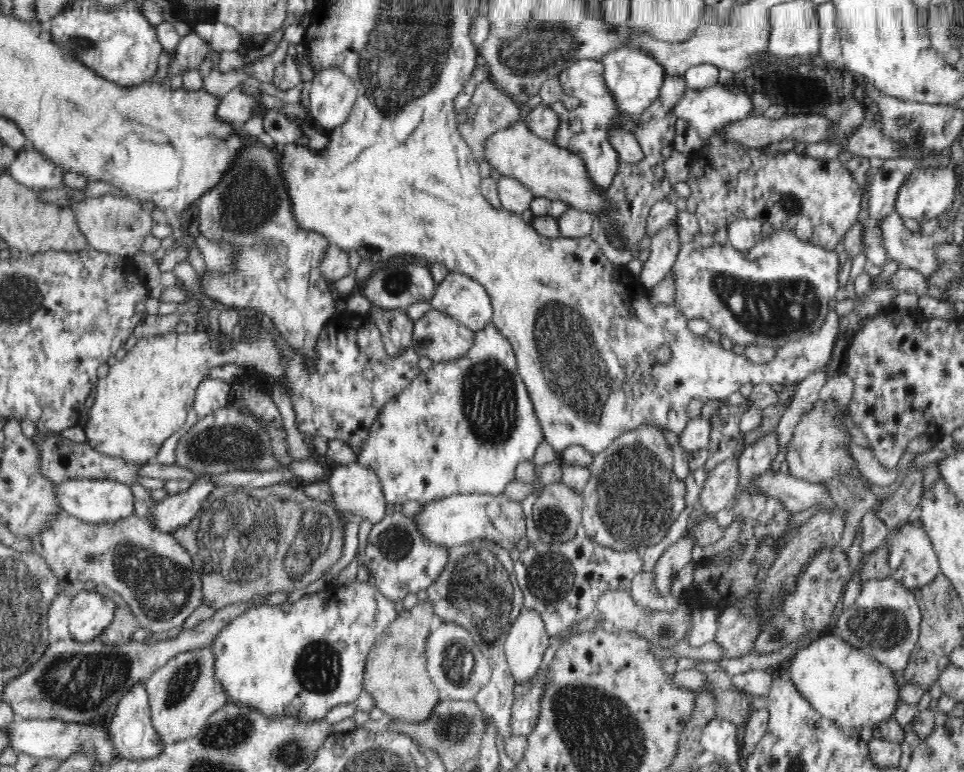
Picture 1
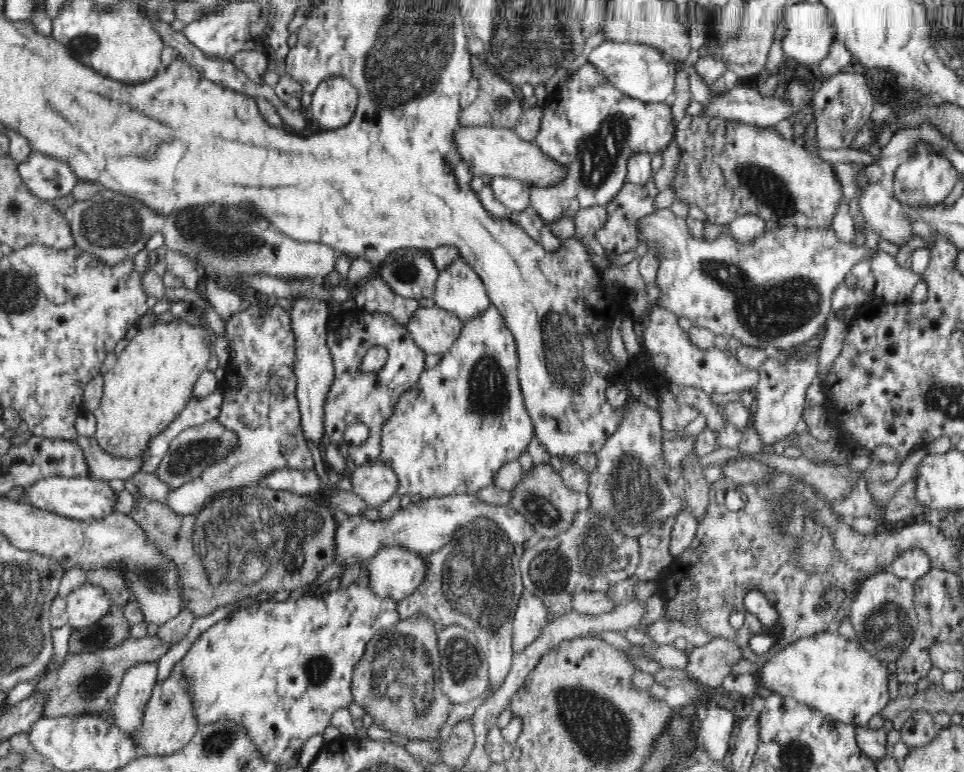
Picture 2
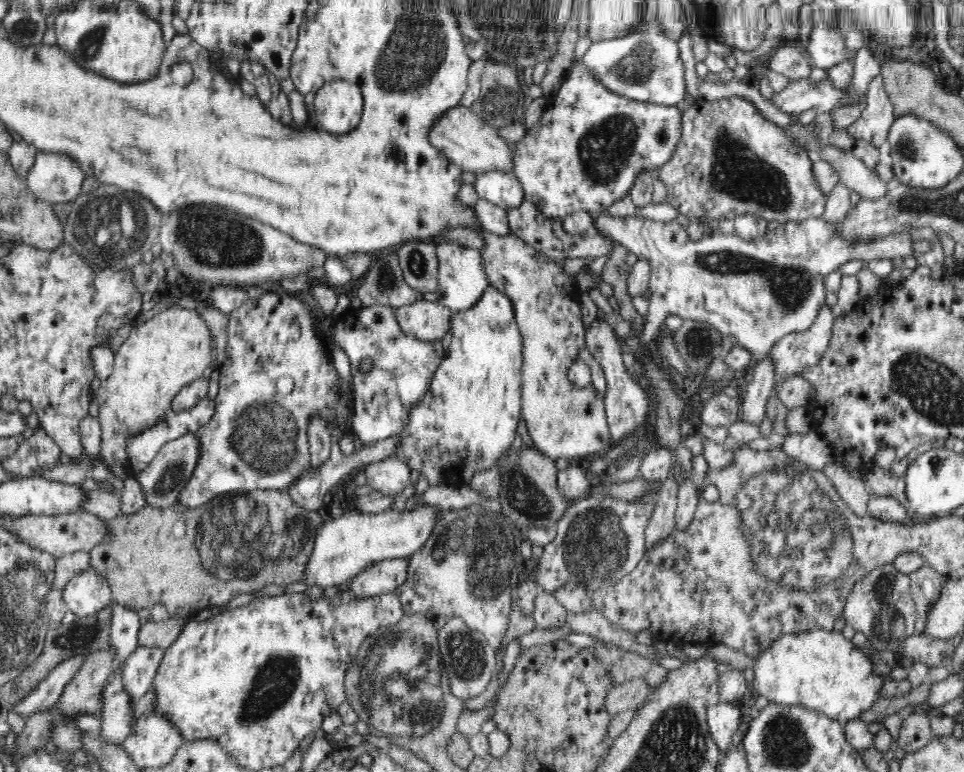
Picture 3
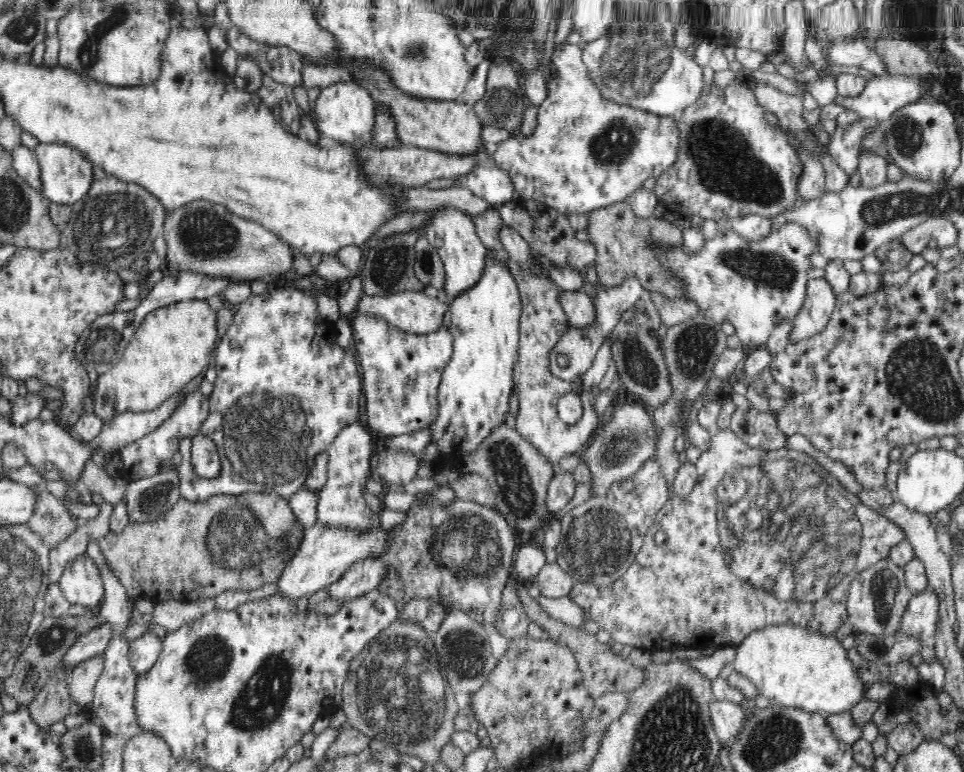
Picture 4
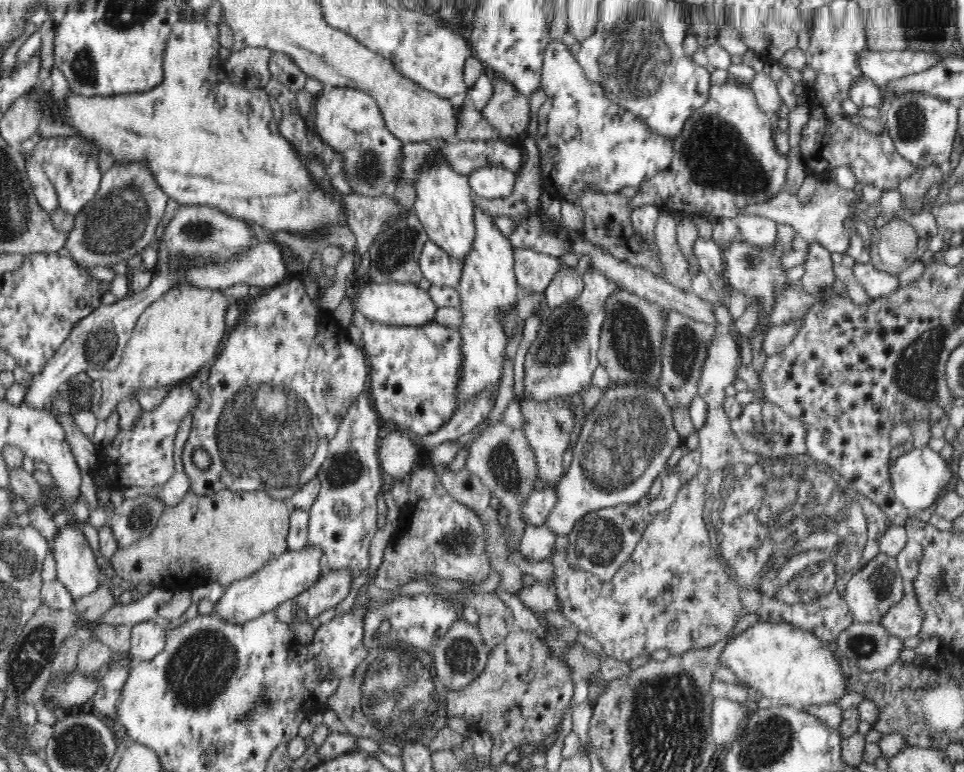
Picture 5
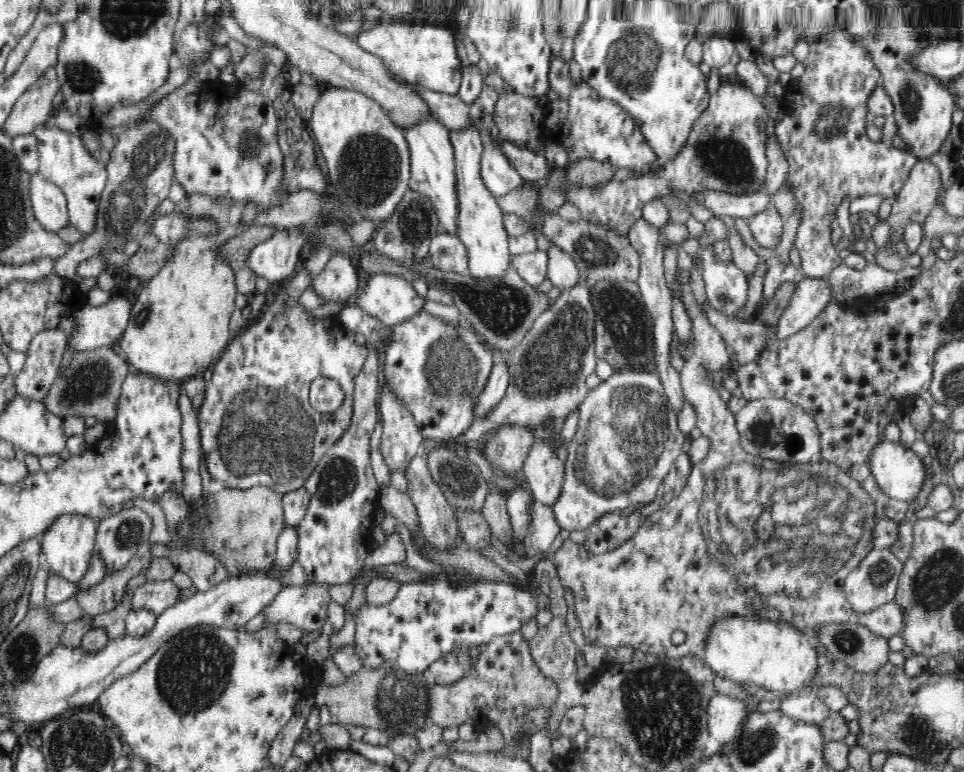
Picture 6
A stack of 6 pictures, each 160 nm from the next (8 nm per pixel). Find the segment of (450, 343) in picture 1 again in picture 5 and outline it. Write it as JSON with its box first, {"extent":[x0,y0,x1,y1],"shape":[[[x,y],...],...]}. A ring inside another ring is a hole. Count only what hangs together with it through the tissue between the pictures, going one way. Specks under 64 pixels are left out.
{"extent":[353,281,439,326],"shape":[[[366,281],[360,287],[358,298],[353,301],[353,304],[359,317],[388,326],[422,326],[435,322],[434,314],[439,307],[428,292],[412,283],[400,282],[376,284]]]}

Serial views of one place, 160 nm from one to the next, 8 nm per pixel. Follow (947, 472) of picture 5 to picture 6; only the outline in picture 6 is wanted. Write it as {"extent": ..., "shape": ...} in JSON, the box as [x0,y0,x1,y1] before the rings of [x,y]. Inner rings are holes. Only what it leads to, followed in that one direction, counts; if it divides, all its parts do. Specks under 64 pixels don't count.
{"extent":[870,440,926,504],"shape":[[[884,440],[870,454],[870,471],[890,499],[908,504],[918,497],[926,478],[922,459],[900,442]]]}

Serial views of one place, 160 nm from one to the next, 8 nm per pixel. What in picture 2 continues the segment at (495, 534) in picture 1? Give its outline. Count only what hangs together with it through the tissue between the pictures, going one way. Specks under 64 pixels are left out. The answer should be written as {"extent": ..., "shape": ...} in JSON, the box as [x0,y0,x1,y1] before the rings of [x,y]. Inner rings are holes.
{"extent":[333,495,534,568],"shape":[[[449,495],[442,496],[440,498],[431,497],[428,499],[422,499],[418,504],[410,503],[405,509],[399,509],[395,512],[394,516],[390,517],[387,521],[370,521],[361,515],[349,516],[349,519],[345,519],[342,522],[336,524],[333,532],[333,548],[336,553],[336,563],[343,564],[345,568],[349,568],[356,564],[360,564],[363,560],[370,560],[382,547],[391,547],[392,545],[398,545],[407,551],[418,553],[419,555],[426,555],[436,550],[440,550],[446,546],[449,541],[459,532],[463,531],[466,524],[474,522],[476,518],[485,516],[491,522],[497,524],[497,526],[507,535],[508,541],[512,544],[526,542],[532,536],[534,530],[533,526],[524,518],[524,515],[514,511],[514,508],[510,506],[491,506],[482,500],[479,500],[474,495]]]}

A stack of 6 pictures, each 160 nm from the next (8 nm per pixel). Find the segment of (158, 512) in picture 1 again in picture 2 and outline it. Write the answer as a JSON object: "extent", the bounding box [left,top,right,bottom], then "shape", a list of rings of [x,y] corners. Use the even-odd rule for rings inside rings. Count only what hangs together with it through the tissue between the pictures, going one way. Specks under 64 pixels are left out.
{"extent":[164,302,314,516],"shape":[[[252,302],[248,309],[240,313],[236,312],[230,320],[226,320],[225,332],[229,340],[227,343],[231,345],[230,360],[224,363],[225,376],[221,382],[223,404],[217,420],[238,436],[239,444],[234,450],[230,450],[228,456],[222,456],[220,460],[204,468],[200,476],[169,492],[164,503],[180,516],[197,514],[218,492],[229,488],[259,486],[261,478],[269,472],[285,468],[306,472],[313,470],[314,467],[314,458],[303,436],[301,413],[296,397],[297,380],[294,375],[296,345],[289,309],[287,306],[277,305],[262,308],[259,305],[253,305]]]}

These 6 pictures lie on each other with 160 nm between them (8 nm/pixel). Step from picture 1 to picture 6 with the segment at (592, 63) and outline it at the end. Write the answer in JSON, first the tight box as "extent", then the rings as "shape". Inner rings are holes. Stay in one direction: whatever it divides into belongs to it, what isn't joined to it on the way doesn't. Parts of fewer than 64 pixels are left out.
{"extent":[540,56,657,171],"shape":[[[551,56],[549,68],[549,83],[552,92],[556,92],[559,98],[546,104],[543,119],[541,120],[540,139],[543,141],[556,142],[568,153],[568,166],[564,169],[570,169],[573,163],[580,161],[581,158],[590,158],[591,160],[609,163],[615,168],[626,168],[630,171],[639,170],[643,166],[650,167],[657,163],[656,153],[646,144],[646,139],[642,132],[637,130],[634,118],[626,112],[620,105],[613,100],[604,99],[588,84],[582,82],[574,84],[570,77],[569,64],[561,57]]]}

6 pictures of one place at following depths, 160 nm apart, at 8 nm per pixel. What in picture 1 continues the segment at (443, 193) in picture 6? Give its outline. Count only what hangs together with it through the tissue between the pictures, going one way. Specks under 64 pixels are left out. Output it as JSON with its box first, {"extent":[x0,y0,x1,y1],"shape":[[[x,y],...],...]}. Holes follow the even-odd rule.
{"extent":[429,272,493,331],"shape":[[[449,272],[437,284],[429,303],[473,331],[482,330],[491,322],[493,315],[486,289],[478,281],[459,272]]]}

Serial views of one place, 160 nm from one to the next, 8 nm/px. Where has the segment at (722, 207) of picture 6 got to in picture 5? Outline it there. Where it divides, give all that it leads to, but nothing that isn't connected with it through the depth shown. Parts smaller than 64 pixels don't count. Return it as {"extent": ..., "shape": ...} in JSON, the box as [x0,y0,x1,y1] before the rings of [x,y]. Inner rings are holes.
{"extent":[740,180,860,254],"shape":[[[826,180],[819,183],[814,196],[807,203],[800,202],[798,195],[780,191],[762,204],[744,206],[740,213],[760,215],[776,223],[790,224],[808,244],[817,242],[830,253],[844,254],[850,246],[851,234],[855,233],[854,230],[846,228],[846,220],[852,220],[852,208],[854,204],[858,204],[858,198],[860,196],[856,195],[854,189],[843,189],[835,180]]]}

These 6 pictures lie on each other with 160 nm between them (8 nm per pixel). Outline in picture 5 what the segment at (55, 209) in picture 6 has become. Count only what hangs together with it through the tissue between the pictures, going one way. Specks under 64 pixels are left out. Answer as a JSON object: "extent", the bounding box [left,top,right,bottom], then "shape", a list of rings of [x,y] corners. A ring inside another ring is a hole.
{"extent":[25,156,59,214],"shape":[[[25,156],[25,162],[26,174],[31,182],[34,196],[40,207],[50,214],[54,209],[59,208],[56,189],[39,161],[33,156]]]}

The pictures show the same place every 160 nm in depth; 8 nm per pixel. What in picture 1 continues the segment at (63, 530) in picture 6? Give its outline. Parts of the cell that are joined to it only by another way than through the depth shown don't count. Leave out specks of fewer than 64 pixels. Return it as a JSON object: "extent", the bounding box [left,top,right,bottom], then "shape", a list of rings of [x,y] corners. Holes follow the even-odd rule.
{"extent":[69,589,117,643],"shape":[[[101,589],[89,592],[82,590],[76,596],[70,598],[69,605],[69,632],[78,643],[90,643],[98,639],[98,636],[110,626],[117,606],[114,597],[104,593]]]}

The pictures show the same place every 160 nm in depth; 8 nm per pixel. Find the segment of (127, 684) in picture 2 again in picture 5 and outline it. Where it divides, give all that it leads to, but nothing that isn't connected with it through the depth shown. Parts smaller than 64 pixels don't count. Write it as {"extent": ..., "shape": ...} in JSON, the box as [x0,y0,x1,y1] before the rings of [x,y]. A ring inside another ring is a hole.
{"extent":[129,619,166,660],"shape":[[[155,619],[132,625],[129,654],[136,660],[152,660],[165,648],[166,623]]]}

